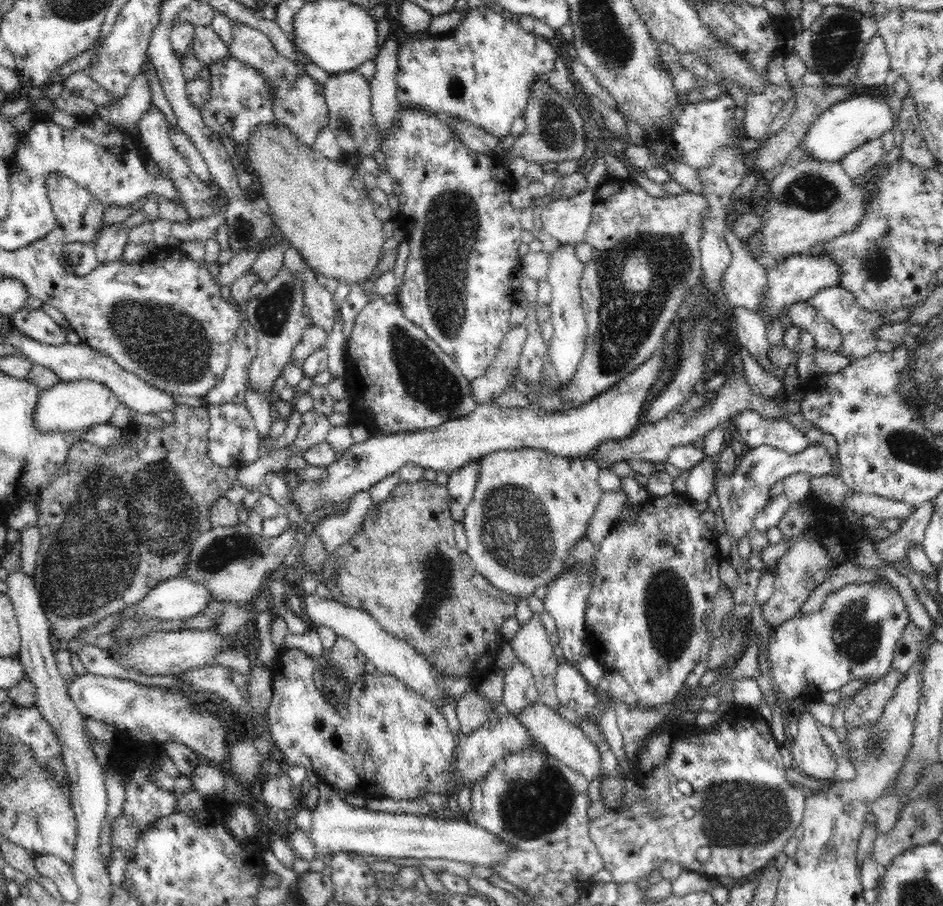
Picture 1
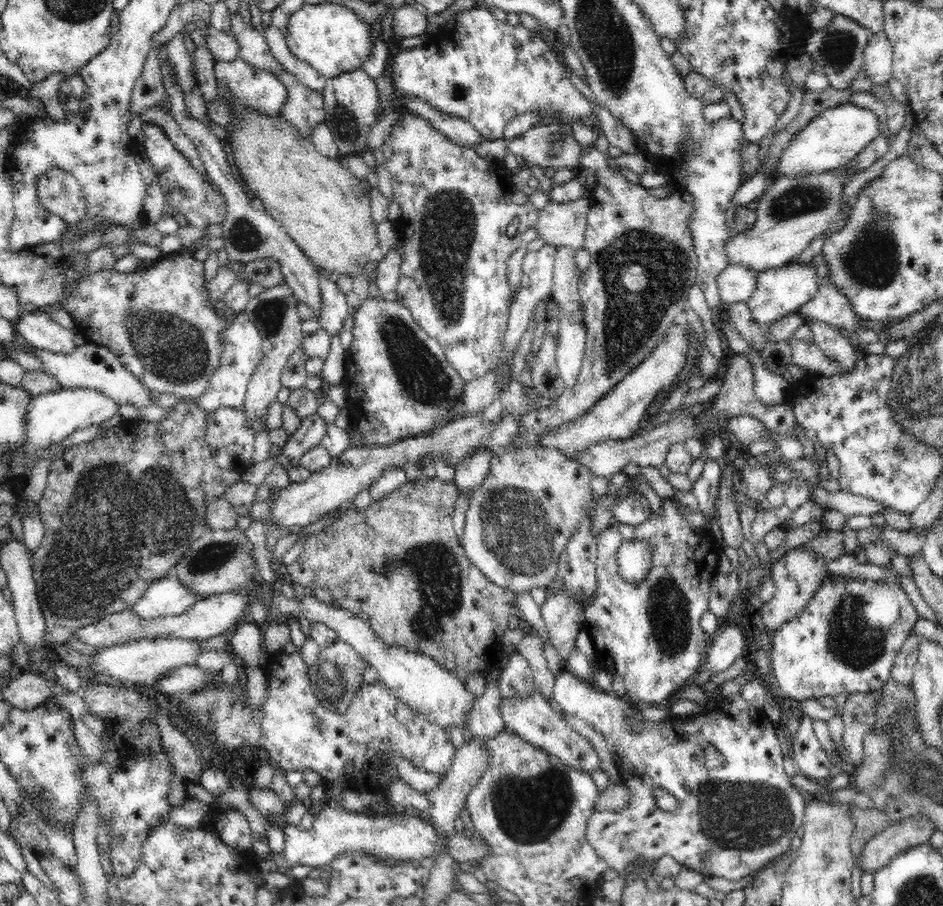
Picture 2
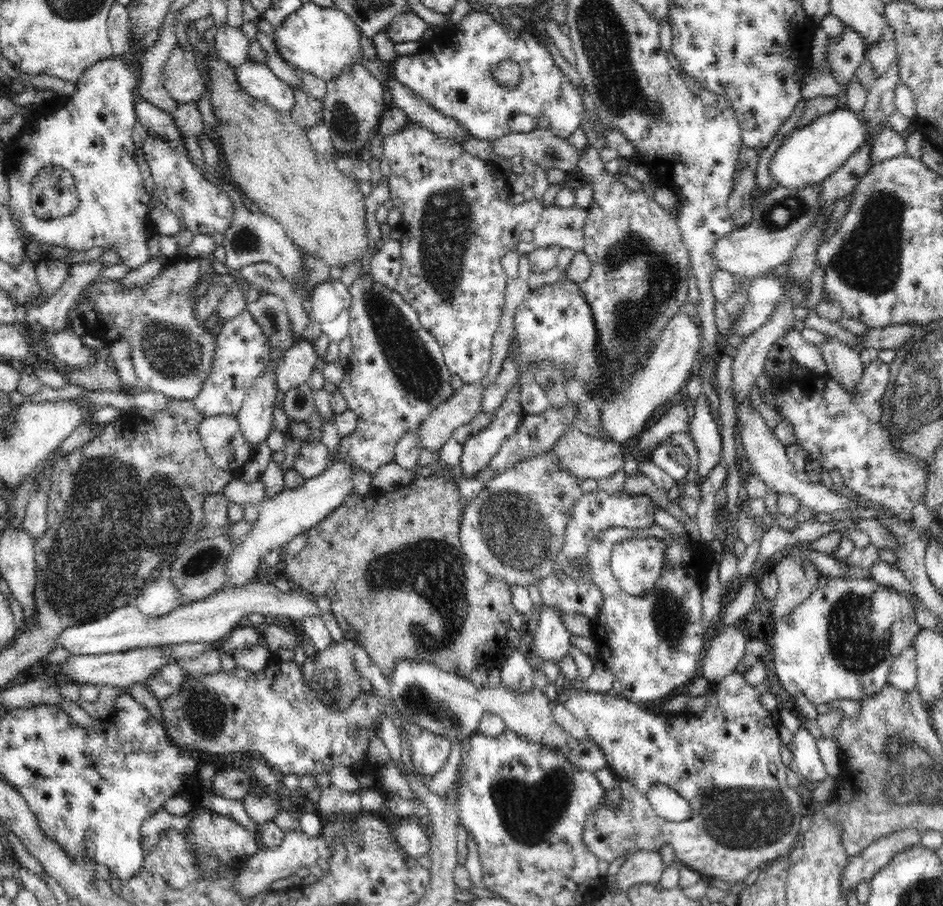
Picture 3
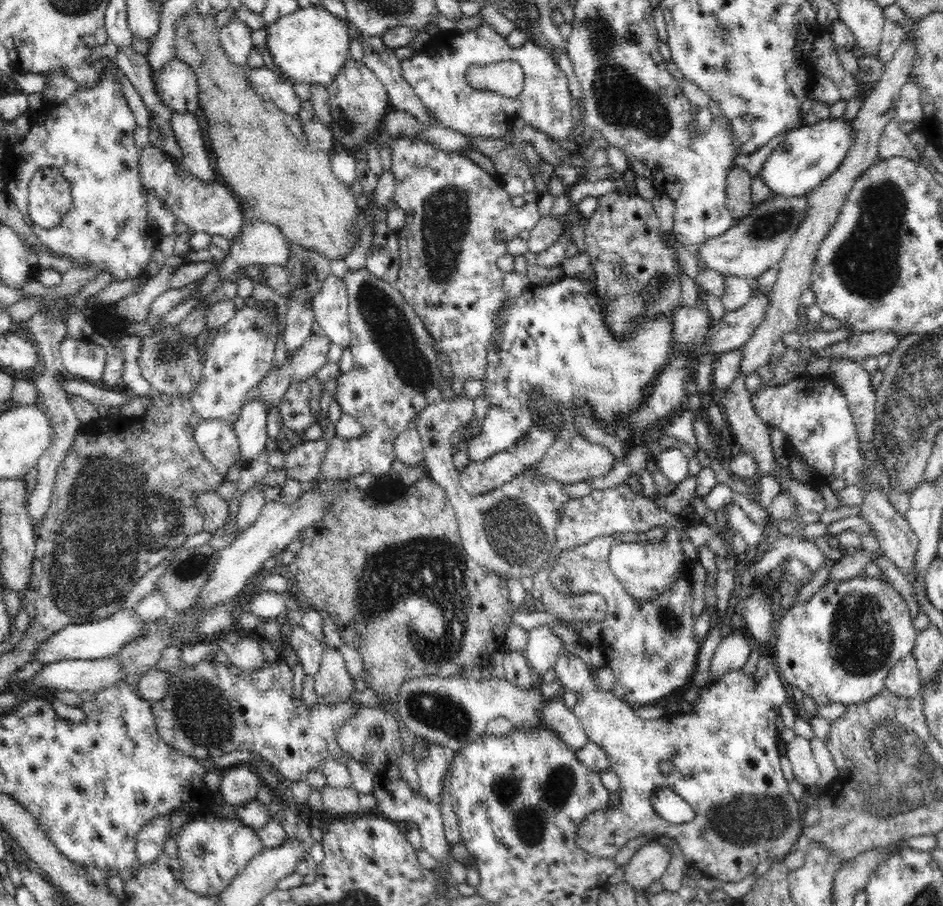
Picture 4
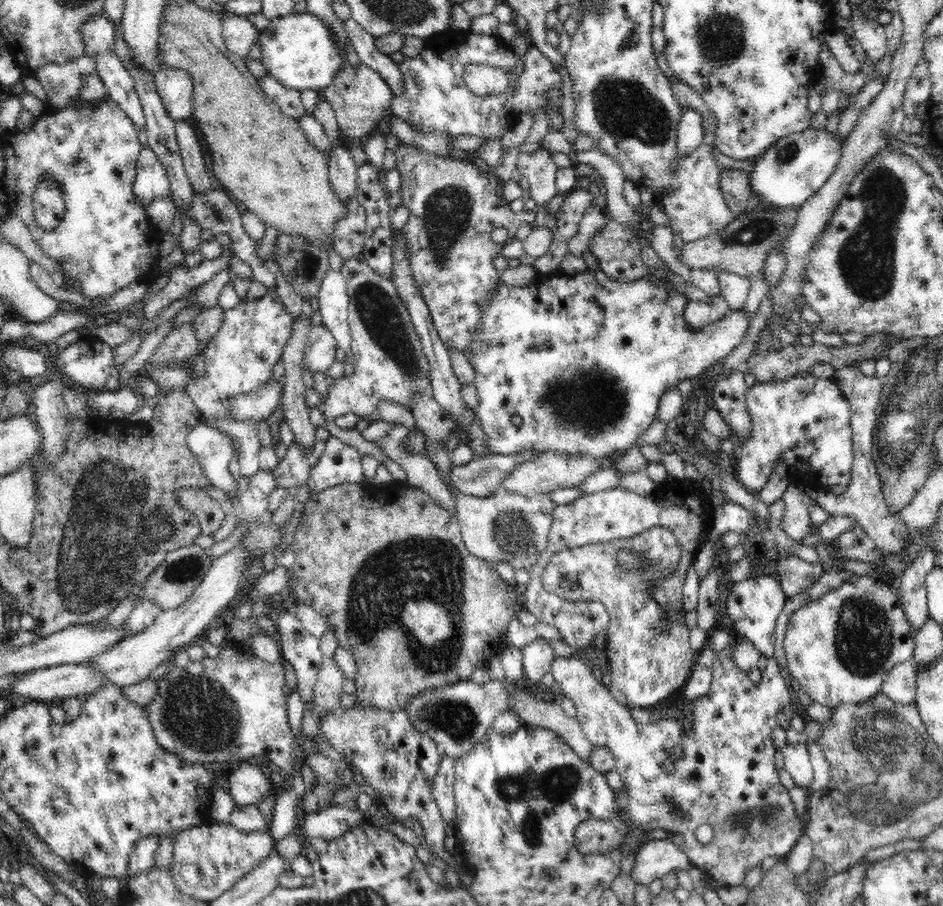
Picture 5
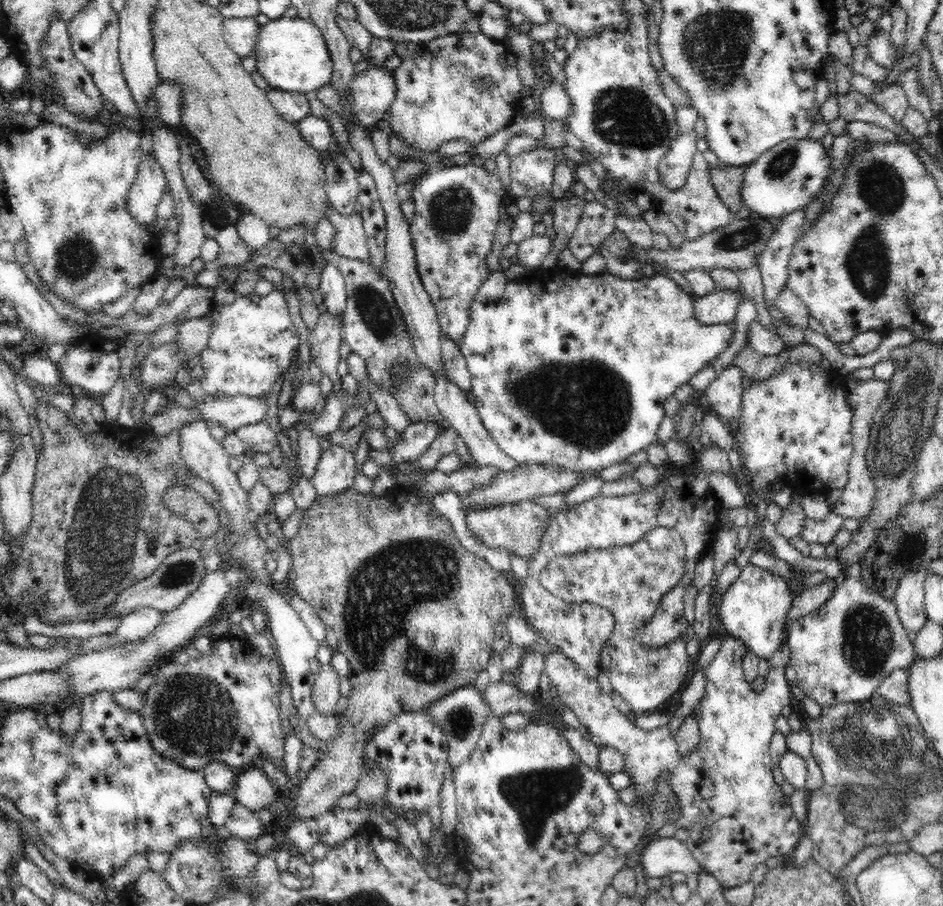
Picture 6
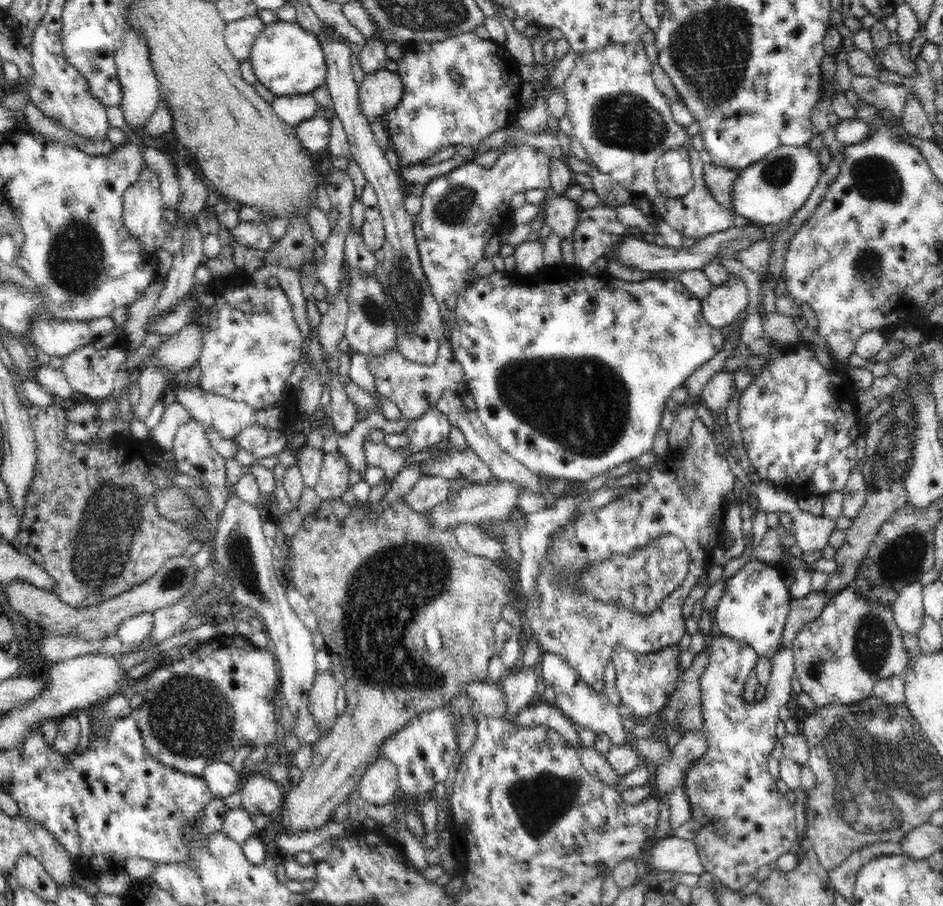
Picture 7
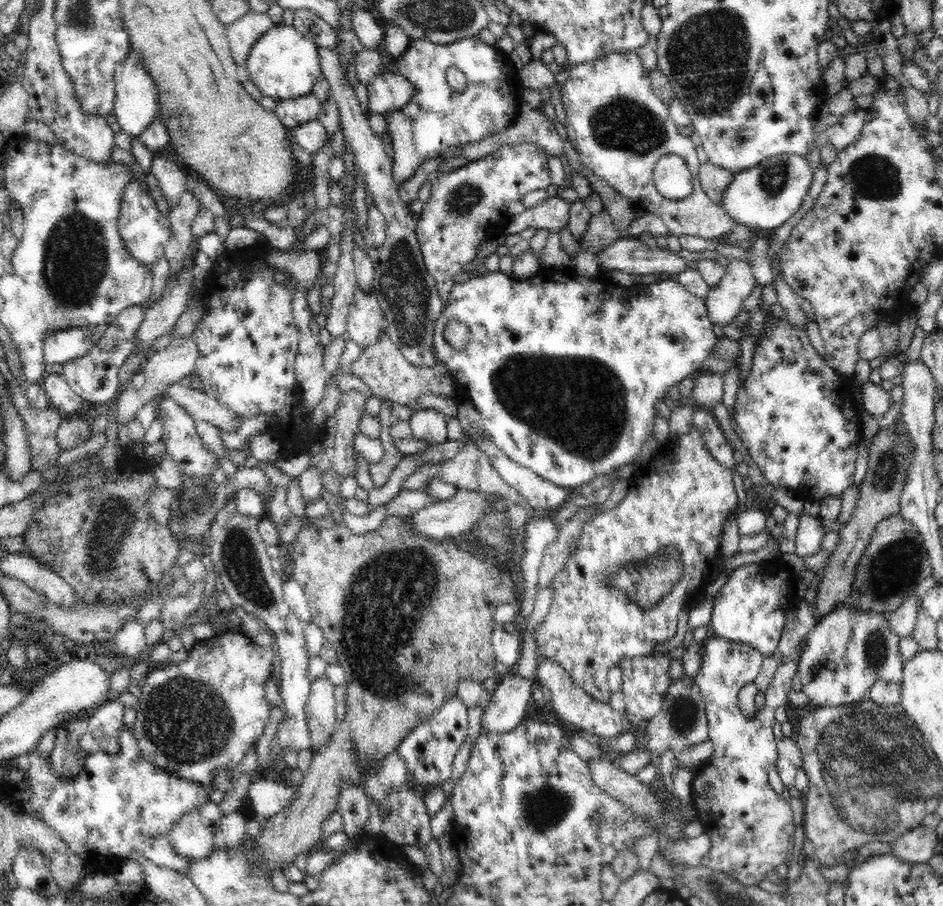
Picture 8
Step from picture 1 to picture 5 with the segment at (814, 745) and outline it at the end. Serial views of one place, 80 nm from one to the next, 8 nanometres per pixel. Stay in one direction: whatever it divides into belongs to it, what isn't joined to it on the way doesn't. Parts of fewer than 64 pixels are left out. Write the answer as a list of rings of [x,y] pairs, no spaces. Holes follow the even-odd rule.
[[[788,743],[781,748],[784,760],[784,768],[791,774],[792,779],[798,787],[806,790],[812,784],[814,772],[810,765],[810,756],[808,748],[802,743],[793,745]]]

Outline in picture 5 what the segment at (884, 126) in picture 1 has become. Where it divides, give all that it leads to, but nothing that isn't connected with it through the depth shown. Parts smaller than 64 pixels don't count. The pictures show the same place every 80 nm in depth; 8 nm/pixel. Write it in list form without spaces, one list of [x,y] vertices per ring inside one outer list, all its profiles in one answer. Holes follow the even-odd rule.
[[[825,128],[793,132],[777,140],[756,160],[749,174],[750,191],[763,196],[759,205],[766,208],[798,207],[804,204],[834,173],[842,156],[840,133],[831,134]]]

